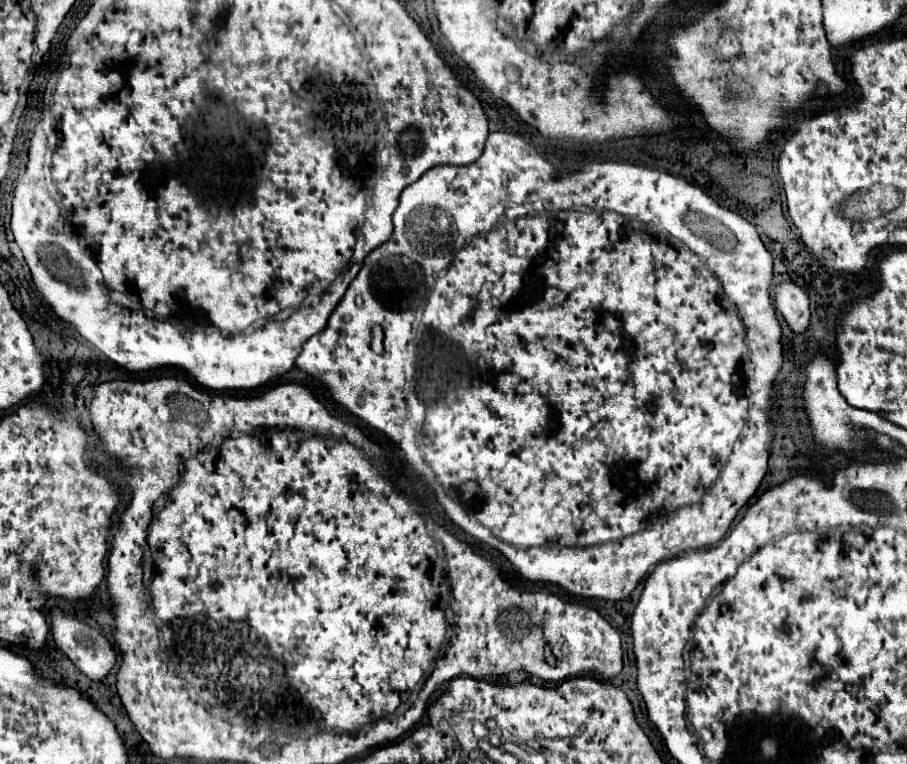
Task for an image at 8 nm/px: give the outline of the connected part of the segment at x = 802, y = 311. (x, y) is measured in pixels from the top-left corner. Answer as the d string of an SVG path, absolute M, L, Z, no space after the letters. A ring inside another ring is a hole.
M781 282L775 288L775 306L795 332L803 332L809 324L809 298L793 282Z

